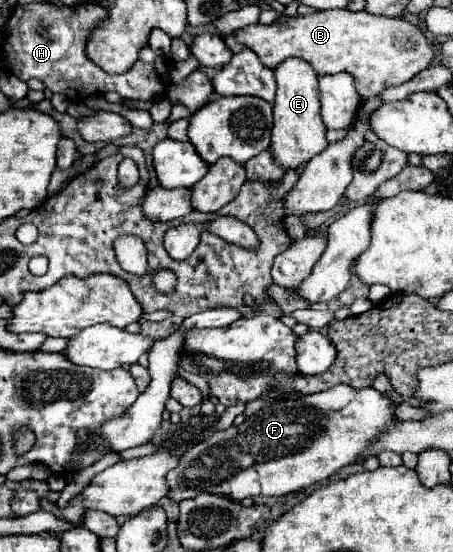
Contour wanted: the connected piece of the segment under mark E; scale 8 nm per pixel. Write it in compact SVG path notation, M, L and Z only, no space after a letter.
M287 58L283 60L275 70L277 80L277 94L273 102L273 134L271 134L271 152L279 166L285 170L299 168L301 164L309 162L313 156L317 156L321 150L329 146L323 126L321 114L319 114L319 74L311 70L309 62L303 62L299 58Z

